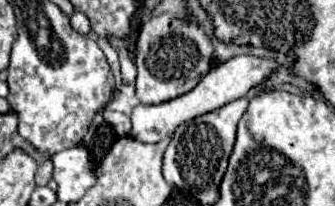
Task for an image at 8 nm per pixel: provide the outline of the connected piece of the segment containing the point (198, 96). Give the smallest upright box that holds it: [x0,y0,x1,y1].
[129,55,279,143]

